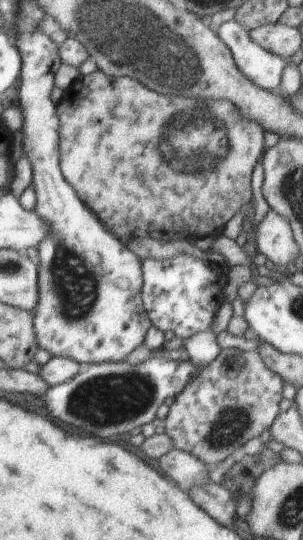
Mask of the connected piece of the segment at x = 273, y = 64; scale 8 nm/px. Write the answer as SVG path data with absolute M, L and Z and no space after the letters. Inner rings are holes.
M234 18L219 25L217 31L219 39L223 40L231 55L234 55L238 70L257 87L276 91L287 64L282 56L253 43L247 35L248 31Z

